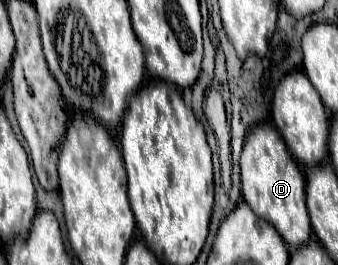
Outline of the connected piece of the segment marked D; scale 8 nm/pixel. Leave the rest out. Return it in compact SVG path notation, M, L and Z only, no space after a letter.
M257 125L245 137L241 151L241 191L257 217L271 223L287 245L299 247L311 237L305 207L305 179L273 125Z

